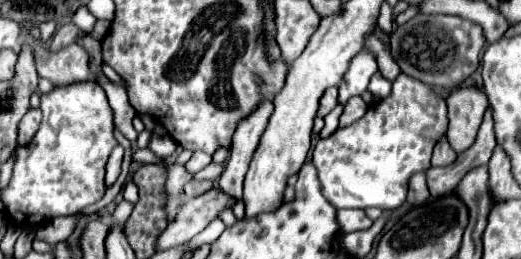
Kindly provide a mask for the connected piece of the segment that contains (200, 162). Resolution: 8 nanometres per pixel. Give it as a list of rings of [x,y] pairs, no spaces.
[[[193,152],[193,156],[191,156],[191,160],[185,164],[185,170],[187,172],[191,172],[191,174],[195,174],[195,172],[199,172],[199,170],[203,170],[207,164],[211,164],[211,158],[205,154],[205,152]]]

